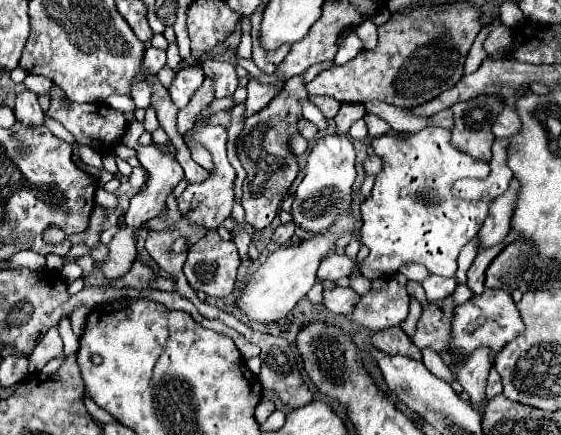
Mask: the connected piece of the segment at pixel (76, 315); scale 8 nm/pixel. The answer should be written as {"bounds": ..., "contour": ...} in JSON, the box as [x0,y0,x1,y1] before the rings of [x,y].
{"bounds":[71,305,89,337],"contour":[[[79,305],[79,309],[71,311],[71,327],[73,327],[73,333],[77,337],[81,337],[83,329],[85,329],[85,321],[87,321],[87,315],[89,315],[89,309],[85,305]]]}

